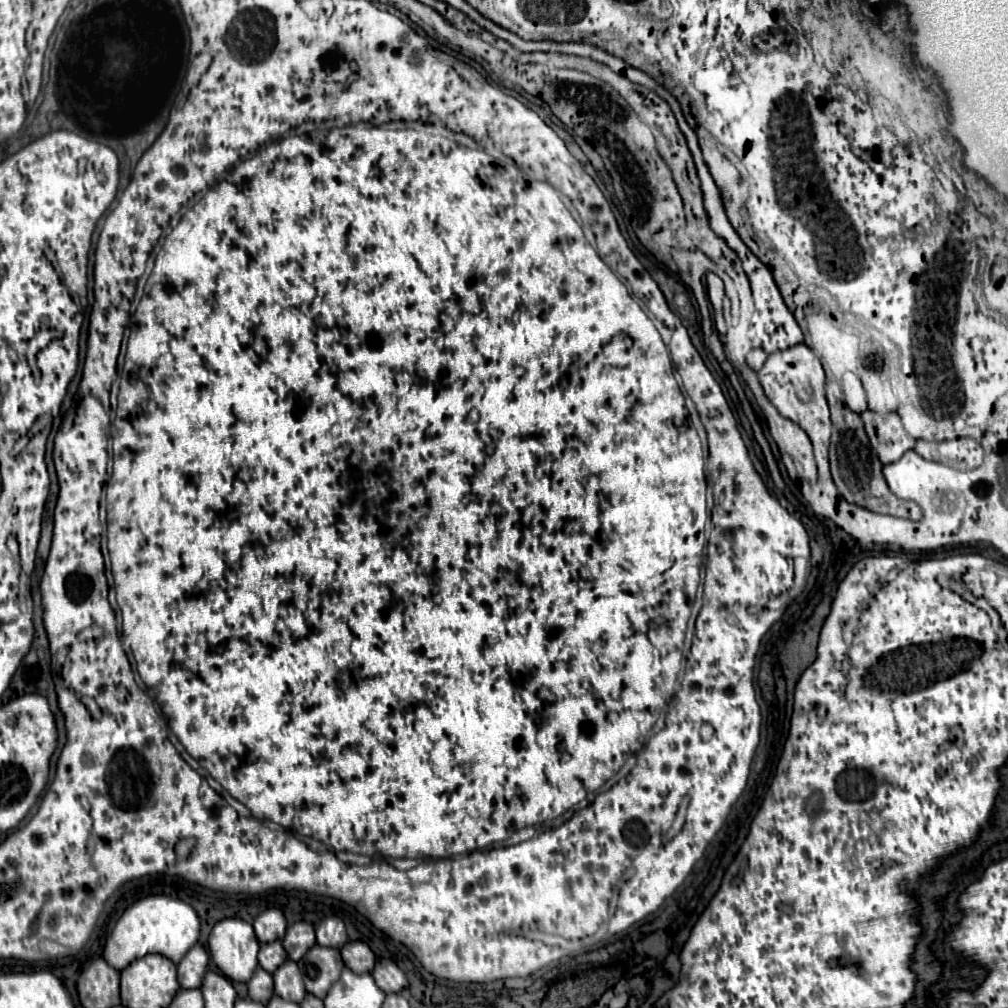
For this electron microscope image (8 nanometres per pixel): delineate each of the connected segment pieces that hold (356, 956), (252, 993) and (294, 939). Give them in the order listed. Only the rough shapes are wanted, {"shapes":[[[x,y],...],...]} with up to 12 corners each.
{"shapes":[[[363,941],[345,943],[341,957],[353,973],[371,973],[375,955]],[[255,969],[249,997],[265,1005],[273,997],[273,977]],[[311,923],[289,925],[283,939],[289,959],[299,961],[313,945]]]}

